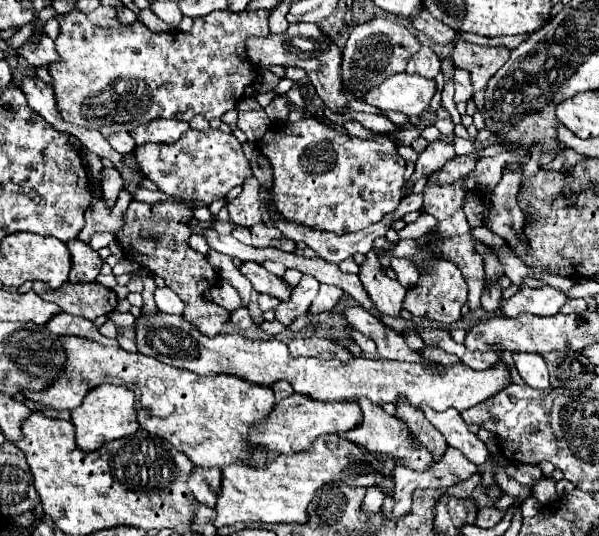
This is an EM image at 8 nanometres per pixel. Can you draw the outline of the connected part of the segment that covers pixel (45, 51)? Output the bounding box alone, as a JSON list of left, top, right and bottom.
[18,34,58,68]

